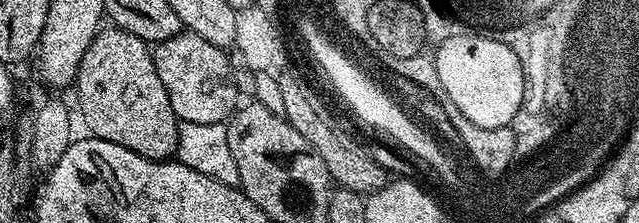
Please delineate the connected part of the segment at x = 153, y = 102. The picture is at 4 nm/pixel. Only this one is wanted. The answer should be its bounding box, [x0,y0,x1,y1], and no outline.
[75,26,180,160]

